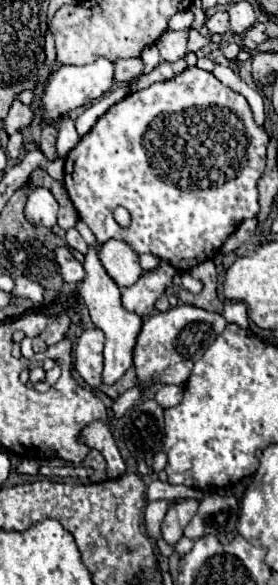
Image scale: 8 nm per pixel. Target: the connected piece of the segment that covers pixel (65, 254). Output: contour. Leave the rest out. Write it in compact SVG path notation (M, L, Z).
M65 246L57 248L55 250L55 262L57 262L57 266L61 270L61 278L65 282L75 282L77 284L77 282L83 280L83 276L85 276L83 266L73 258L69 248L65 248Z

